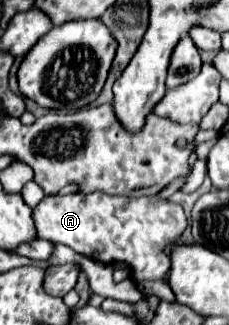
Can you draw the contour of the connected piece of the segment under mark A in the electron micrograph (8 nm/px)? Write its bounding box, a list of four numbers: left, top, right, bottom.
[33,193,187,281]

